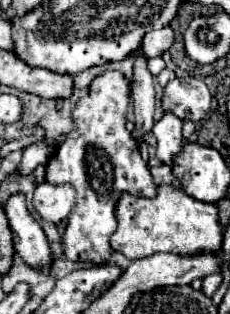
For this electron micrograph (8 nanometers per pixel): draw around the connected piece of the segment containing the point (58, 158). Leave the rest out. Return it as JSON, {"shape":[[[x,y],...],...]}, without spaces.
{"shape":[[[107,71],[105,75],[97,77],[91,85],[91,93],[85,99],[81,99],[77,103],[77,109],[73,111],[73,119],[77,121],[79,127],[77,139],[67,139],[47,161],[45,181],[49,181],[51,185],[69,183],[75,189],[75,205],[63,231],[63,253],[69,261],[83,261],[93,265],[107,263],[115,253],[111,247],[111,235],[117,229],[117,215],[115,215],[117,201],[125,193],[133,193],[135,197],[157,197],[157,185],[151,177],[149,165],[139,155],[133,135],[125,129],[127,105],[129,105],[129,81],[121,73]]]}

